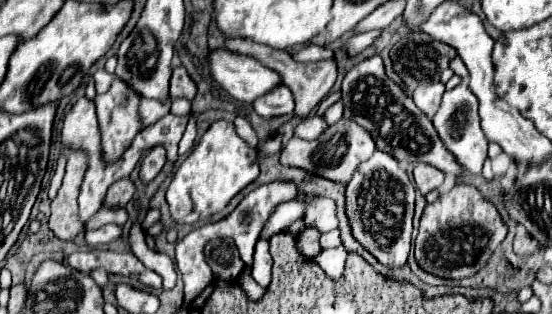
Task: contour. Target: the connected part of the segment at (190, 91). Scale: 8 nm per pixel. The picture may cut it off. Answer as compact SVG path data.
M176 67L174 73L172 73L172 79L170 79L170 99L178 99L178 97L184 97L188 101L194 99L196 95L196 83L190 79L190 75L186 73L184 67Z

